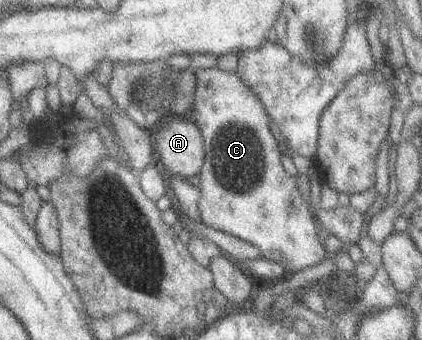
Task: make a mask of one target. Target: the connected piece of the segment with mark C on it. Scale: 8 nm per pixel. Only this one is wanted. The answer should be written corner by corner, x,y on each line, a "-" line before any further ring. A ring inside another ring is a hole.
215,66
194,71
193,75
197,93
193,96
192,121
200,131
204,145
204,161
194,181
199,192
199,222
256,247
261,258
281,265
287,274
324,261
326,252
320,228
310,205
307,207
300,198
295,178
288,176
280,164
280,146
269,131
268,117
260,101
235,72
226,72

